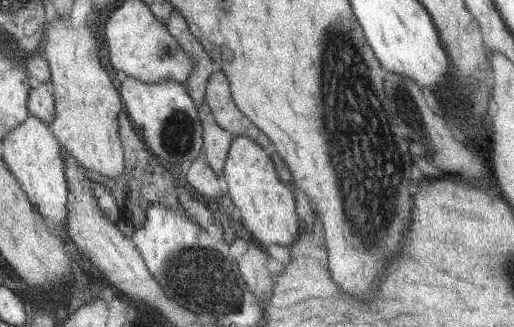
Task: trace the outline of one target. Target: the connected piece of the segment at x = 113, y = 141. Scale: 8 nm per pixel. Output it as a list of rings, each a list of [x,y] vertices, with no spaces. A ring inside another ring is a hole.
[[[71,19],[69,23],[53,21],[43,33],[49,39],[43,55],[53,73],[51,83],[57,99],[57,119],[51,125],[53,135],[59,139],[59,145],[81,163],[81,167],[95,171],[97,179],[123,177],[127,173],[127,153],[119,133],[119,115],[125,111],[125,103],[121,91],[113,85],[109,71],[99,59],[97,35],[89,25],[73,29]]]

